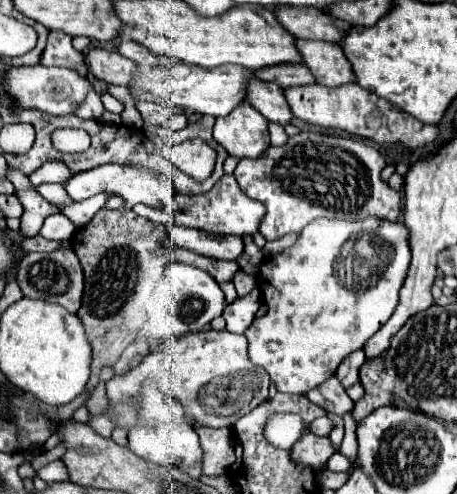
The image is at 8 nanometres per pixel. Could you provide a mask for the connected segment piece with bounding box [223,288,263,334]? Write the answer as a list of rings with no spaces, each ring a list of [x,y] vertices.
[[[253,288],[247,296],[237,298],[235,302],[227,304],[227,310],[223,310],[223,318],[227,320],[227,330],[235,334],[245,334],[245,330],[255,320],[255,314],[261,306],[261,290]]]

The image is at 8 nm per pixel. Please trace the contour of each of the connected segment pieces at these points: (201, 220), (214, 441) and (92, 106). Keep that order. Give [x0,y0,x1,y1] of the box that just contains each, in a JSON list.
[[175,176,263,236],[197,426,235,476],[75,90,105,120]]

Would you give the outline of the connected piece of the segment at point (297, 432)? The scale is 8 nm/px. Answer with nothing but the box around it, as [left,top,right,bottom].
[265,412,307,450]

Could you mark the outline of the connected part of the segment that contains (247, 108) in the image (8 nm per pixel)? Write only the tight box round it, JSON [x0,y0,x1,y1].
[213,104,269,158]

